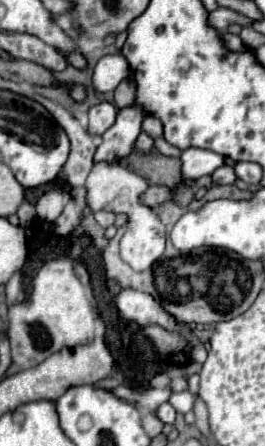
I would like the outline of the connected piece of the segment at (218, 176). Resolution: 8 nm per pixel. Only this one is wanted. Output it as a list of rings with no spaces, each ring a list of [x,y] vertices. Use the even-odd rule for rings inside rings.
[[[222,165],[218,167],[214,173],[212,173],[212,179],[216,185],[228,185],[228,183],[234,183],[236,181],[236,175],[234,175],[234,169],[228,167],[228,165]]]

